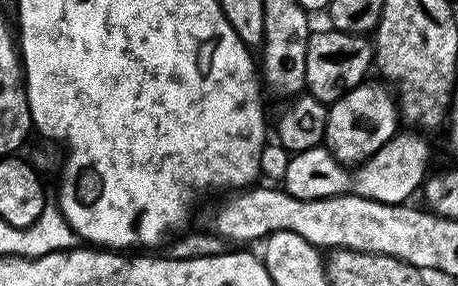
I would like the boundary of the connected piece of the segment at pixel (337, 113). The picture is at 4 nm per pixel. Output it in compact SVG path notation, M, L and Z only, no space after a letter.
M363 82L348 90L328 108L325 147L340 163L347 166L362 164L388 143L400 128L400 109L393 91L385 83Z

